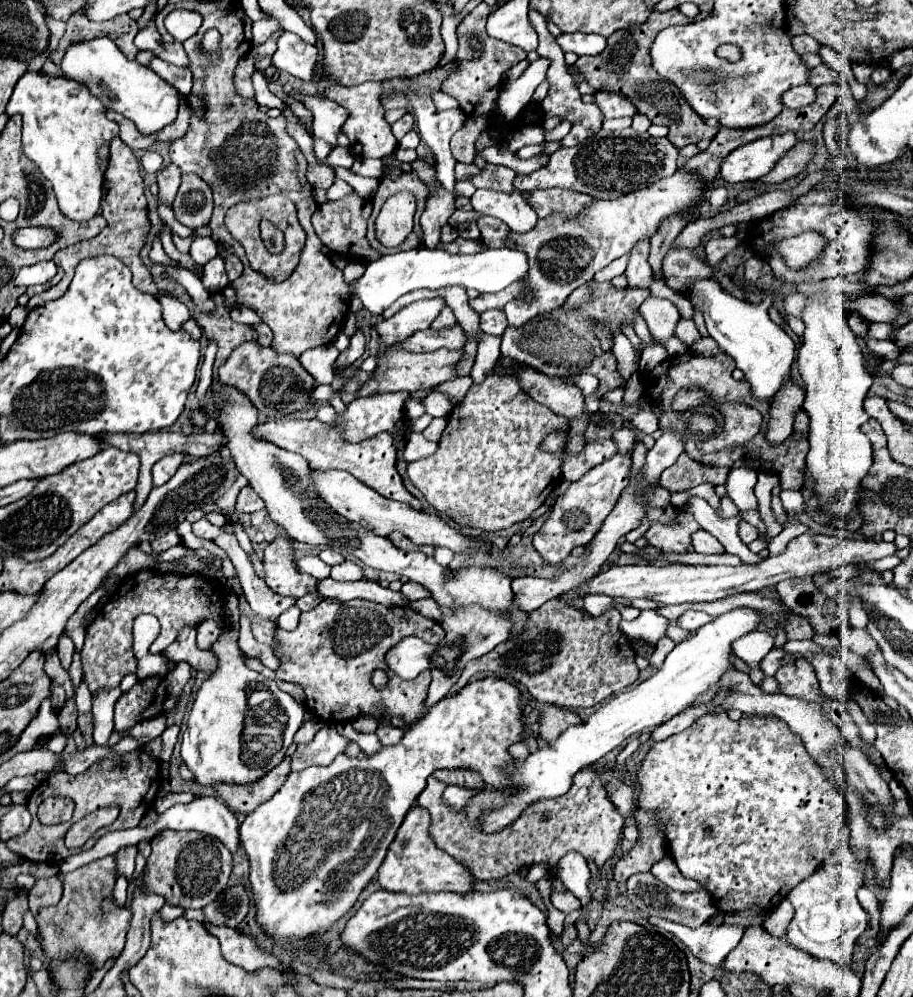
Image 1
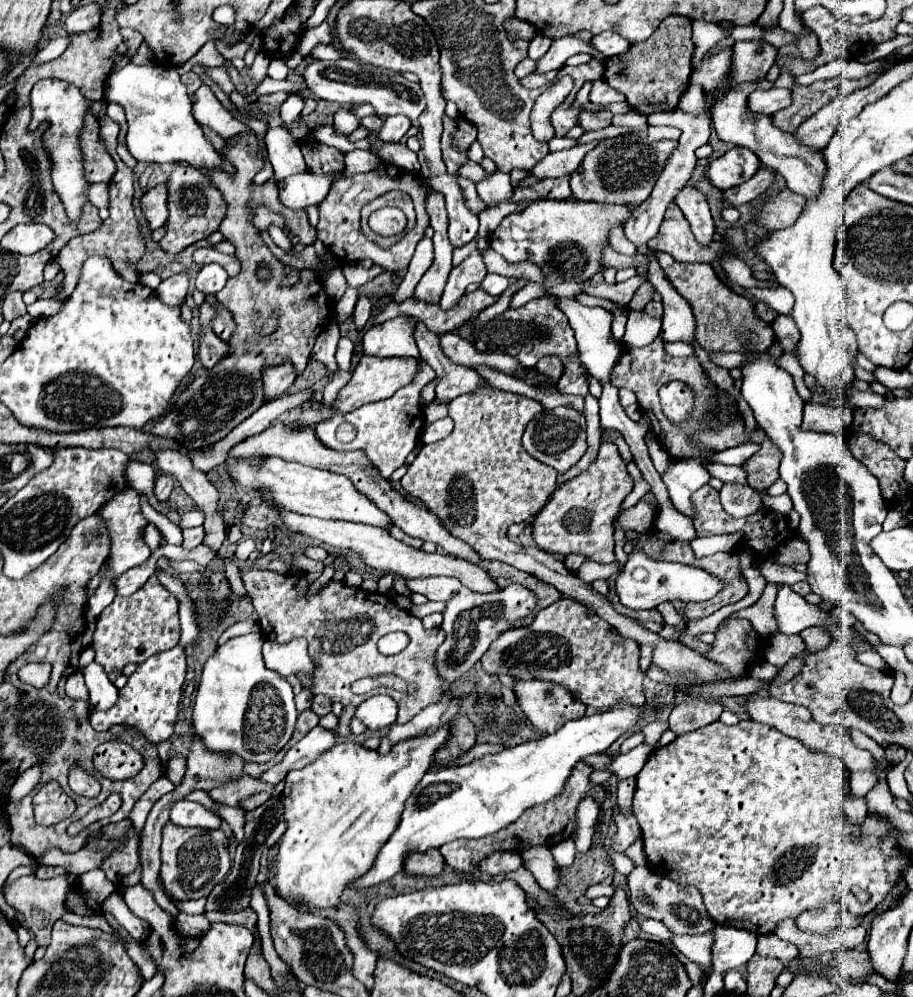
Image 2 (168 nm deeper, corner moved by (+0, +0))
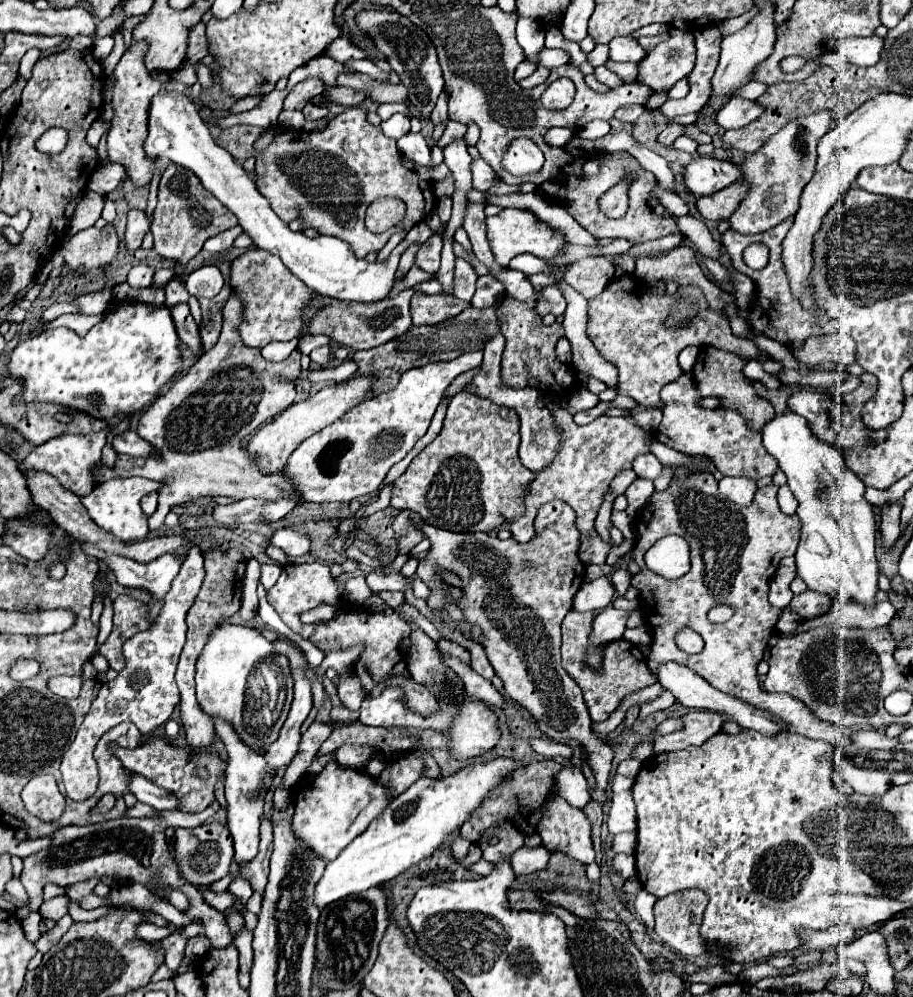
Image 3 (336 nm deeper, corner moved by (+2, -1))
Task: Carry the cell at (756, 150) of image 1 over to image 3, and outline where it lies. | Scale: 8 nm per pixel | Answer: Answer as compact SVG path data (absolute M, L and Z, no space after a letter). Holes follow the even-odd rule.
M695 157L683 167L683 185L695 197L711 195L739 179L739 171L731 161L719 161L713 157Z

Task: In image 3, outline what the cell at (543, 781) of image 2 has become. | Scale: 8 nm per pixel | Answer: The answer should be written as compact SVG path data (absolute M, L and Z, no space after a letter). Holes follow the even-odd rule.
M495 759L483 765L467 767L451 777L431 781L431 779L417 779L407 791L395 797L387 809L371 821L371 825L347 845L335 861L329 861L319 883L315 885L315 899L313 903L321 909L333 901L343 897L363 893L369 887L381 885L385 881L395 879L399 873L405 873L411 865L419 863L431 853L457 829L461 827L467 817L479 809L483 797L507 779L509 773L519 769L517 761L513 759Z

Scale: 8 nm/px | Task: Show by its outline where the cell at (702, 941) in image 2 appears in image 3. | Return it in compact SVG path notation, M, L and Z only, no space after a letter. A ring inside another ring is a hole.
M641 887L634 901L636 913L641 917L646 926L647 933L651 936L655 934L655 921L652 909L656 901L657 898L650 894L644 887Z

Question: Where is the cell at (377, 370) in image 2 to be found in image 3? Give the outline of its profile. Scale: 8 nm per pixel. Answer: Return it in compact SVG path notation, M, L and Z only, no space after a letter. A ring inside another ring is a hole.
M353 377L349 383L345 385L331 385L331 387L323 387L321 391L317 391L315 395L309 395L307 399L293 403L291 407L287 407L283 413L279 413L273 423L265 423L259 431L255 431L245 447L245 451L251 455L251 459L257 463L259 471L263 475L271 475L277 473L279 469L285 467L287 457L295 451L295 447L305 441L307 437L311 437L311 433L317 433L319 429L323 429L325 425L329 425L331 421L339 419L343 413L347 413L347 409L351 409L355 403L365 401L367 397L371 397L371 393L365 391L367 389L367 381L359 381L359 377Z

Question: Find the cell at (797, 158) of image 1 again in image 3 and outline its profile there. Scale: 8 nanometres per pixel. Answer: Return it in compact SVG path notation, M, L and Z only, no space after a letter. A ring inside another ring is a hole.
M735 183L713 195L699 197L697 211L699 211L701 219L723 221L723 219L729 219L731 213L735 211L735 205L739 205L739 197L743 197L743 185Z

